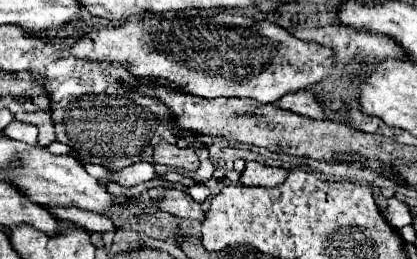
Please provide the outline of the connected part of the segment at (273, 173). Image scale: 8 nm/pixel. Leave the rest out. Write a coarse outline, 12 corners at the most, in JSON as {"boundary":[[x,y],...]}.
{"boundary":[[248,161],[244,187],[276,187],[288,177],[286,169]]}

